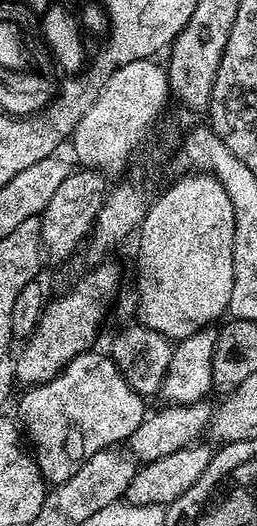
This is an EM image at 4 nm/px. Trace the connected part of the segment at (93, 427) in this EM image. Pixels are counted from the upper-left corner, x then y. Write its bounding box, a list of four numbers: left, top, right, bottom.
[18,351,144,485]

